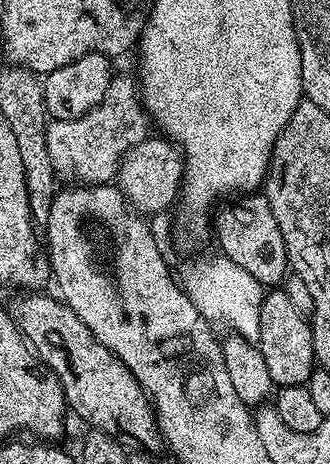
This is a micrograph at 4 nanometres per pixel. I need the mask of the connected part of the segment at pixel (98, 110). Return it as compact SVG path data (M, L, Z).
M121 73L113 77L107 96L94 110L75 120L50 121L45 128L47 152L58 179L87 186L112 183L125 153L145 141L150 134L151 119L141 103L138 83Z

